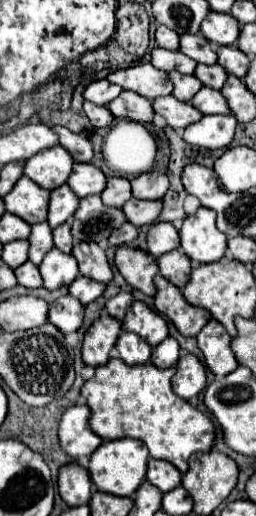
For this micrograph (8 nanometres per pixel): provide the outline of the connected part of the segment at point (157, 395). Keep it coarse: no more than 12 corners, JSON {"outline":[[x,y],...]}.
{"outline":[[120,358],[82,396],[104,440],[142,440],[182,474],[214,422],[174,396],[174,368]]}

